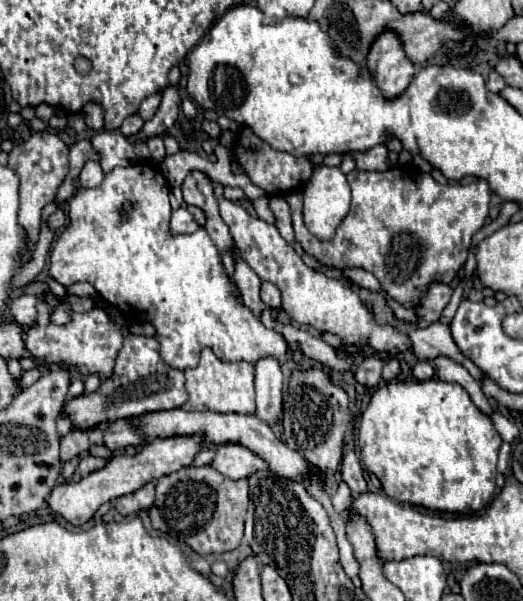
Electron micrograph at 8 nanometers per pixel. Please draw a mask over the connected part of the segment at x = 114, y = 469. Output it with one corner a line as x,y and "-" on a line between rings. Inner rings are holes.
199,435
195,437
171,437
171,439
153,439
149,441
137,455
129,457
129,455
115,455
109,459
107,467
93,471
91,475
83,477
81,481
71,481
71,483
61,483
57,485
47,503
51,507
51,511
59,513
65,521
69,521
71,525
79,527
83,523
87,523
97,509
117,497
123,497
127,493
137,491
139,487
143,487
149,481
157,481
163,475
169,475
171,471
179,471
181,467
191,465
195,453
201,449
203,441
199,439

